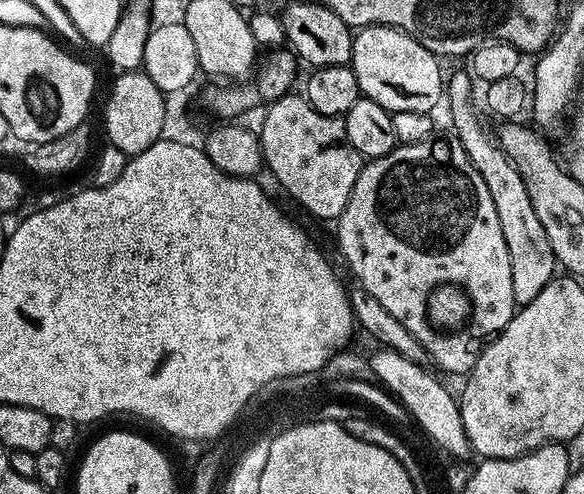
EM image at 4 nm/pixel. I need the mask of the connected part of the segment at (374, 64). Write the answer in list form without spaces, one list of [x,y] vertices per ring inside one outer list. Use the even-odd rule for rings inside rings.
[[[374,24],[371,28],[362,28],[353,38],[353,59],[351,67],[355,78],[359,78],[361,95],[366,100],[379,102],[391,113],[403,110],[415,110],[416,112],[432,113],[433,107],[443,100],[443,76],[441,80],[442,61],[433,55],[416,40],[414,36],[408,36],[399,28],[384,28]]]

